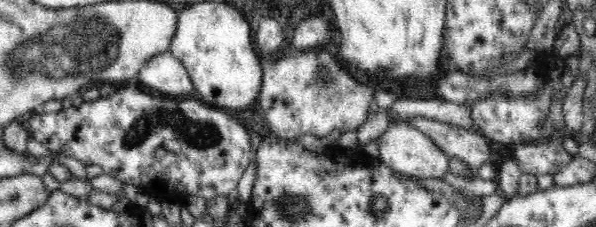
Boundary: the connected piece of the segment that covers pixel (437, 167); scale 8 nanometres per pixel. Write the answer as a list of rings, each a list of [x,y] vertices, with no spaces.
[[[396,121],[378,137],[379,156],[383,164],[406,175],[420,178],[442,178],[450,169],[449,159],[425,133],[404,121]]]

